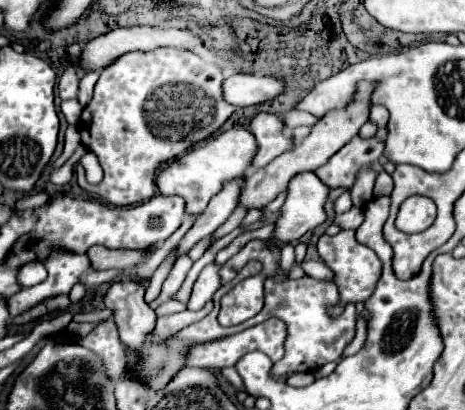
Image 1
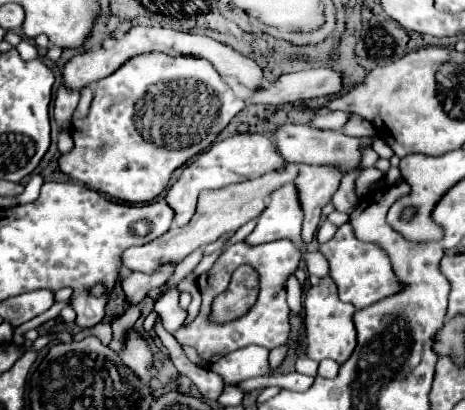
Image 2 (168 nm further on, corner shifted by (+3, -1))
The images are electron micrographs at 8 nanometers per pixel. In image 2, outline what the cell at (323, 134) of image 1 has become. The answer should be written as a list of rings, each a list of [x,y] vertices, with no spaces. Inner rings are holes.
[[[287,164],[283,170],[279,172],[269,172],[261,178],[255,180],[245,180],[241,184],[233,184],[233,186],[225,186],[219,190],[205,190],[199,196],[199,204],[197,204],[197,212],[193,214],[193,218],[181,226],[181,228],[171,228],[167,234],[159,236],[157,240],[151,240],[149,244],[137,246],[137,248],[129,248],[123,254],[123,264],[131,270],[143,272],[143,274],[153,274],[157,272],[163,264],[179,264],[185,256],[189,256],[191,252],[195,252],[197,248],[203,248],[211,242],[215,242],[217,238],[221,238],[227,232],[235,232],[239,226],[247,224],[249,220],[255,220],[257,214],[261,214],[261,210],[265,210],[265,202],[267,196],[281,184],[291,182],[297,176],[297,164]]]

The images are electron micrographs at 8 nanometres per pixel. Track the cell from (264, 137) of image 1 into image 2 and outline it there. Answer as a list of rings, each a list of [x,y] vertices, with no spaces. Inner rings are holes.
[[[287,124],[277,128],[273,142],[277,150],[283,154],[287,162],[295,164],[311,164],[311,166],[335,166],[341,172],[351,172],[359,168],[361,162],[361,150],[369,148],[373,144],[375,136],[367,138],[353,138],[343,132],[335,130],[319,130],[315,126],[297,126],[297,124]]]

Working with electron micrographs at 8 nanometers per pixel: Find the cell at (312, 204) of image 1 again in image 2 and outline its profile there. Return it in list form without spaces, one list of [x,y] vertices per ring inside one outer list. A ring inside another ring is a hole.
[[[293,184],[279,186],[269,194],[267,208],[257,218],[255,230],[245,238],[247,246],[267,244],[271,240],[289,238],[293,242],[301,242],[301,222],[303,210],[299,206],[297,190]]]

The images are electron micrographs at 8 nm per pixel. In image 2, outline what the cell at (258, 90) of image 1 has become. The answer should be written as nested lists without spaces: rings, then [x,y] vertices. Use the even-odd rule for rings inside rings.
[[[309,68],[295,74],[283,74],[277,82],[255,92],[255,104],[287,104],[319,96],[335,96],[343,90],[343,74],[331,68]]]

